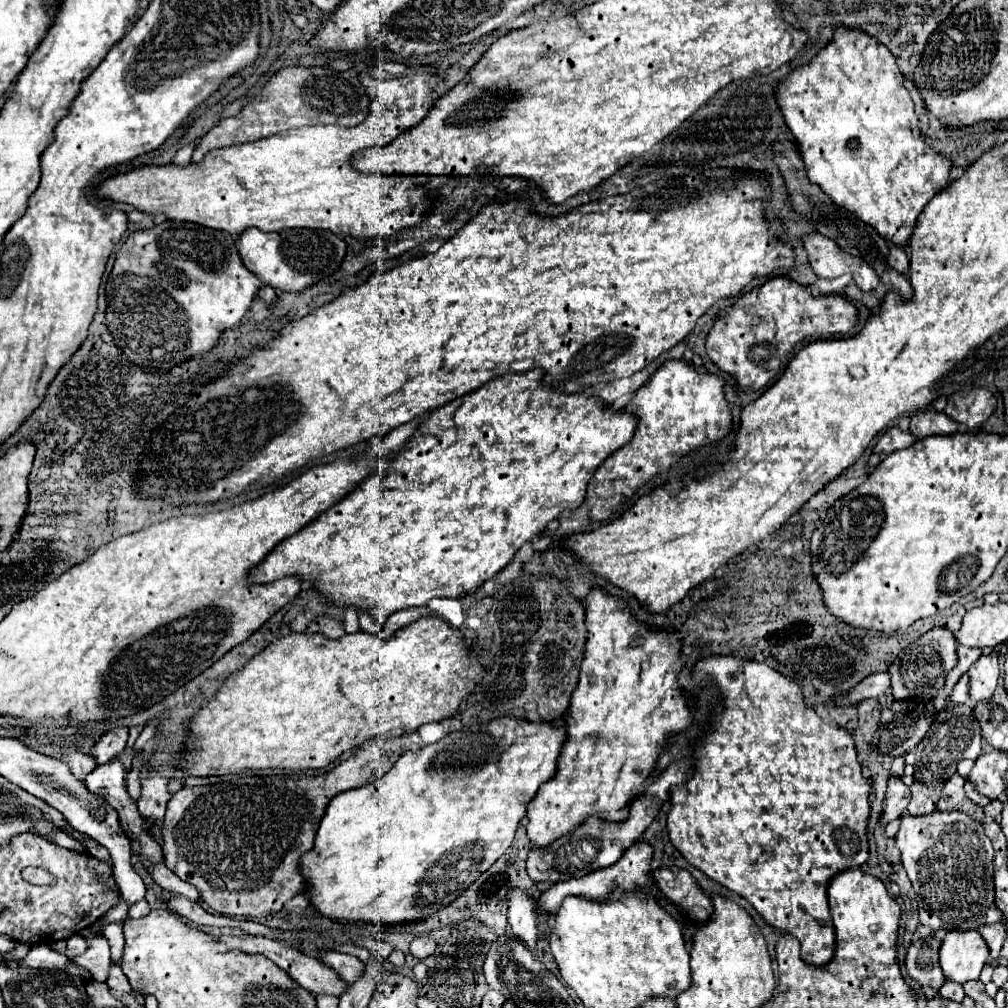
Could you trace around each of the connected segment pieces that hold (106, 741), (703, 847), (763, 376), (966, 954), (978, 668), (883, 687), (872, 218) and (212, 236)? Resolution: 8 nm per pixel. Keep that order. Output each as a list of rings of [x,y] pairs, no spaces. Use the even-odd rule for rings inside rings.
[[[118,727],[110,733],[104,733],[90,751],[90,755],[96,759],[96,765],[104,765],[110,759],[114,759],[126,747],[126,739],[128,739],[126,727]]]
[[[712,655],[712,657],[706,657],[706,659],[702,659],[694,665],[692,677],[698,683],[702,679],[712,679],[714,681],[714,685],[720,691],[722,711],[712,715],[712,719],[706,723],[704,731],[698,737],[702,741],[696,739],[694,745],[692,745],[692,759],[694,759],[692,777],[688,781],[684,781],[682,785],[676,785],[676,787],[670,789],[670,805],[672,805],[672,809],[668,813],[670,843],[682,853],[682,857],[692,867],[704,871],[716,883],[720,883],[720,885],[728,887],[730,891],[742,895],[766,919],[766,923],[770,923],[772,927],[776,927],[782,933],[794,935],[802,945],[800,957],[806,963],[816,965],[816,967],[826,965],[832,959],[832,953],[834,953],[834,947],[836,947],[836,935],[834,935],[834,925],[832,925],[830,911],[828,911],[828,895],[826,895],[828,881],[838,871],[844,871],[848,867],[860,867],[868,861],[866,823],[868,823],[868,817],[870,817],[870,801],[868,801],[870,781],[864,779],[864,775],[862,775],[862,767],[856,759],[856,747],[854,747],[852,735],[838,725],[824,723],[818,717],[818,713],[804,703],[800,687],[792,679],[788,679],[782,673],[768,667],[766,663],[758,663],[758,661],[750,661],[750,659],[738,659],[738,657],[730,657],[730,655]]]
[[[777,276],[768,280],[756,289],[746,291],[736,305],[726,307],[720,311],[718,319],[714,321],[708,337],[706,337],[706,353],[708,357],[720,367],[720,371],[730,371],[736,383],[746,391],[758,391],[766,387],[770,381],[778,379],[780,369],[784,365],[784,357],[790,355],[796,343],[802,339],[830,339],[830,337],[844,337],[850,329],[858,323],[856,307],[844,299],[842,295],[818,295],[814,297],[808,287],[788,279],[786,276]]]
[[[948,931],[940,945],[940,967],[948,981],[976,981],[988,957],[988,947],[976,931]]]
[[[982,655],[970,669],[970,699],[978,703],[990,703],[998,685],[1000,677],[1000,667],[998,667],[998,655]]]
[[[876,673],[872,677],[866,677],[860,685],[856,685],[856,689],[850,689],[848,695],[838,697],[836,703],[838,705],[856,705],[862,699],[870,699],[870,697],[880,697],[890,689],[890,675],[888,673]]]
[[[838,27],[832,41],[812,57],[810,65],[794,69],[774,93],[802,155],[808,179],[830,195],[838,207],[872,225],[884,239],[904,245],[924,205],[948,185],[952,163],[920,139],[912,97],[902,85],[902,73],[890,49],[862,29]]]
[[[164,221],[150,231],[134,231],[128,235],[120,247],[114,269],[106,283],[108,295],[108,329],[114,335],[116,345],[120,345],[124,355],[140,357],[140,365],[146,369],[172,369],[188,357],[208,353],[218,341],[220,333],[232,325],[238,325],[246,315],[256,291],[260,289],[260,279],[250,273],[240,261],[236,249],[236,237],[224,231],[214,231],[200,227],[196,223]]]

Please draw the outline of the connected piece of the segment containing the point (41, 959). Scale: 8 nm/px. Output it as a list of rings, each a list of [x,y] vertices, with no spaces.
[[[36,945],[30,949],[26,957],[18,961],[18,967],[32,967],[32,969],[64,969],[68,957],[62,953],[52,951],[46,945]]]

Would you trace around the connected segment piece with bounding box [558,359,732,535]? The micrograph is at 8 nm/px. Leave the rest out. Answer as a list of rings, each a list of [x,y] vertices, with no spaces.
[[[668,359],[636,393],[634,397],[622,407],[626,413],[632,413],[638,419],[638,427],[636,433],[632,437],[630,443],[626,443],[624,447],[620,447],[616,453],[612,453],[612,457],[608,457],[592,475],[590,483],[588,483],[588,495],[586,501],[574,509],[574,511],[564,511],[558,517],[558,531],[560,535],[568,535],[568,533],[576,533],[586,529],[590,523],[596,523],[600,519],[608,519],[610,513],[620,507],[622,503],[626,503],[644,483],[648,483],[652,477],[656,477],[656,473],[660,473],[662,469],[670,469],[670,465],[674,465],[682,453],[690,453],[696,451],[704,445],[710,445],[714,441],[720,441],[722,437],[726,437],[730,433],[732,427],[732,415],[730,415],[730,407],[728,401],[724,397],[724,381],[718,375],[710,375],[710,373],[698,373],[688,361],[684,359]]]

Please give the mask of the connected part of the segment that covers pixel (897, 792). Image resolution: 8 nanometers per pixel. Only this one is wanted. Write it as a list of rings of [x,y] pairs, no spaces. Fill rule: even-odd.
[[[890,779],[886,789],[886,799],[884,799],[884,809],[878,823],[888,825],[890,821],[898,819],[900,813],[906,811],[908,801],[910,801],[910,789],[902,783],[902,779]]]

